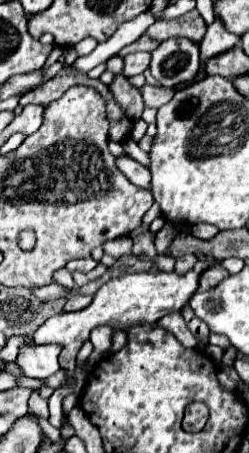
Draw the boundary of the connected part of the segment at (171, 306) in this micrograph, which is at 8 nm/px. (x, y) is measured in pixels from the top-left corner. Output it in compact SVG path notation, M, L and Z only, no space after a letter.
M205 256L205 258L199 258L195 266L185 274L151 270L151 272L137 272L137 274L125 274L119 278L111 278L107 284L103 284L97 290L93 302L85 310L63 312L59 316L49 318L32 336L30 344L61 344L63 350L59 354L60 367L69 372L62 386L70 383L75 374L75 356L95 326L107 324L115 330L123 330L137 322L157 322L165 314L181 310L189 302L189 298L197 292L199 276L213 264L215 264L215 258Z

